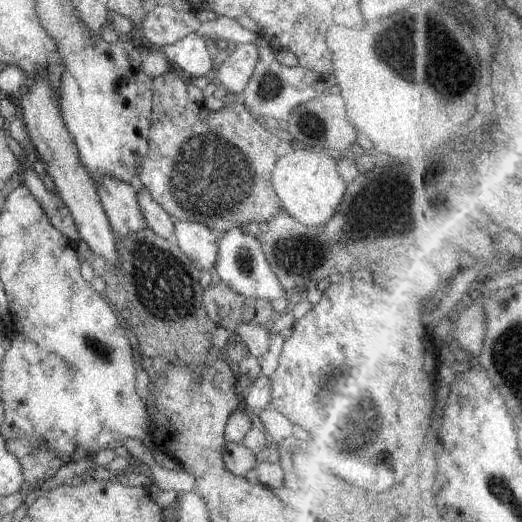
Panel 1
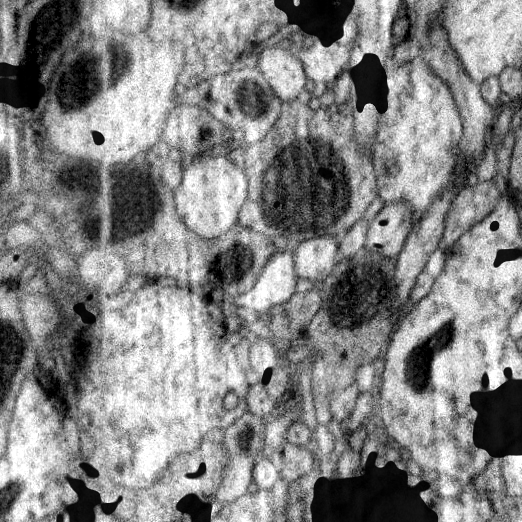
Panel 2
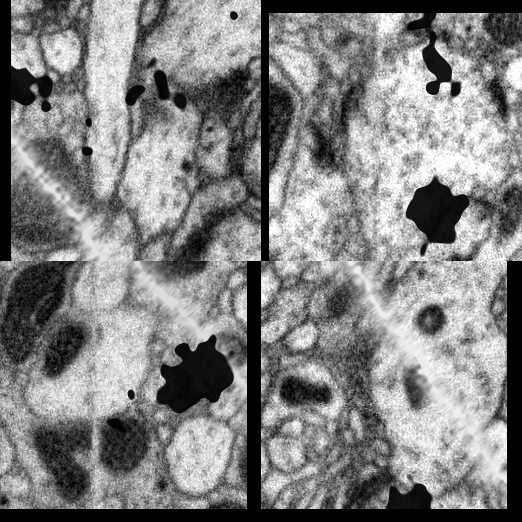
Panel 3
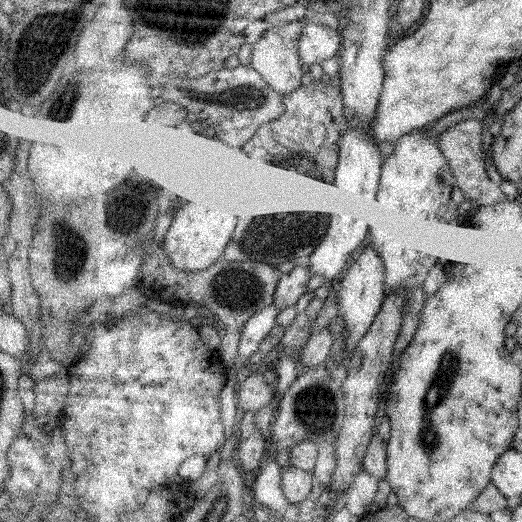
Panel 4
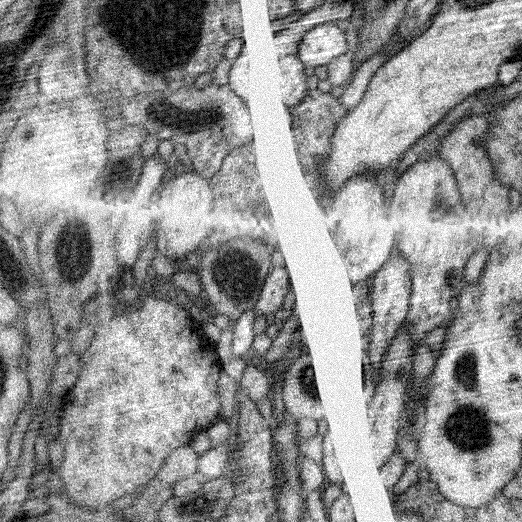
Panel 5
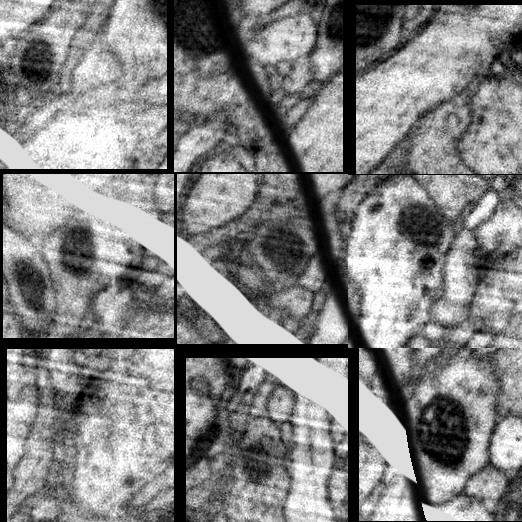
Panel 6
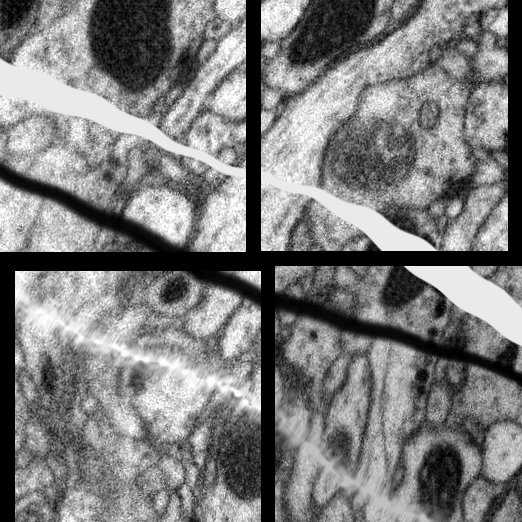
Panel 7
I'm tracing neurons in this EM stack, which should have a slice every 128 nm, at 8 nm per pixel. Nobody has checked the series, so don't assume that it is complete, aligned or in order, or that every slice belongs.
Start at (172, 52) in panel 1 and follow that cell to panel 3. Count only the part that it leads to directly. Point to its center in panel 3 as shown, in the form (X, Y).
(65, 52)

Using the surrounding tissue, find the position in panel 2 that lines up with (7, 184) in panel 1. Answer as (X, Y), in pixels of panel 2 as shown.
(517, 189)

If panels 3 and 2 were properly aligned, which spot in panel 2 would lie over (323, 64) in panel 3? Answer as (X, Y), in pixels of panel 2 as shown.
(50, 307)

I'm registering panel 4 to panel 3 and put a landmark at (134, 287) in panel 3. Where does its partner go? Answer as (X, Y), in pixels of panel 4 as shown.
(144, 26)

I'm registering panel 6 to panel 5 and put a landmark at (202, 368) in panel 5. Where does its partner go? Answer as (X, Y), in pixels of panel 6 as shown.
(228, 379)

